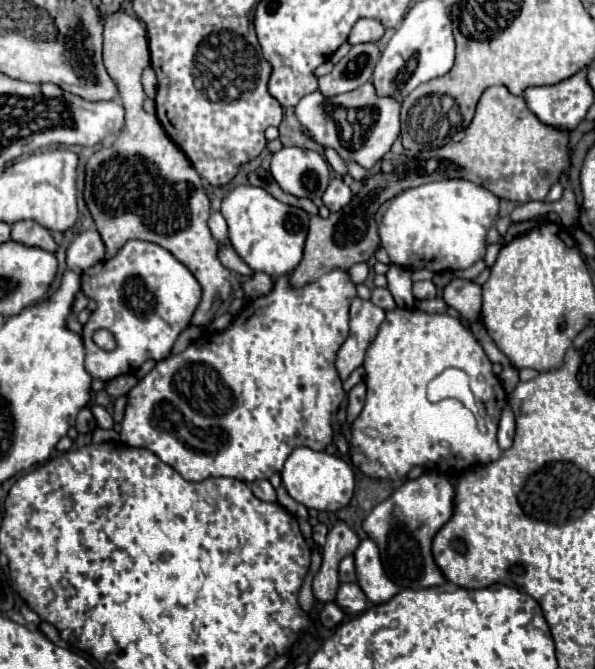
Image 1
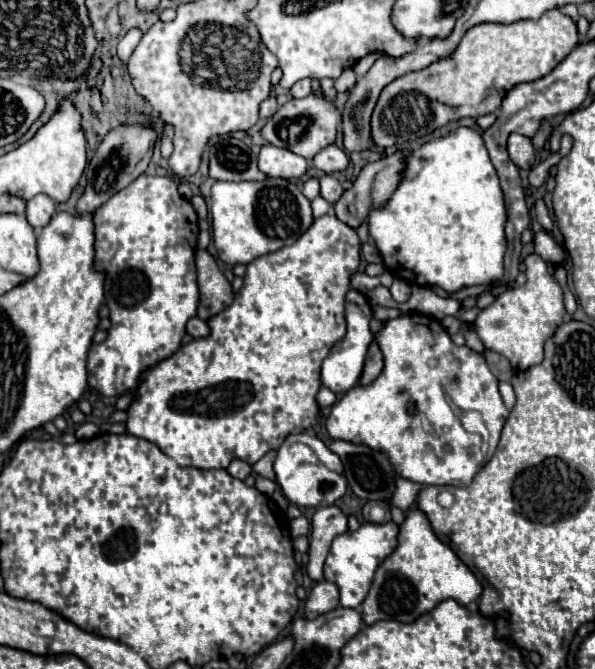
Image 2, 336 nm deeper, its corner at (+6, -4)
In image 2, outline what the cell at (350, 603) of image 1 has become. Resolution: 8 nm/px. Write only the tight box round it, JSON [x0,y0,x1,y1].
[306,581,340,619]

